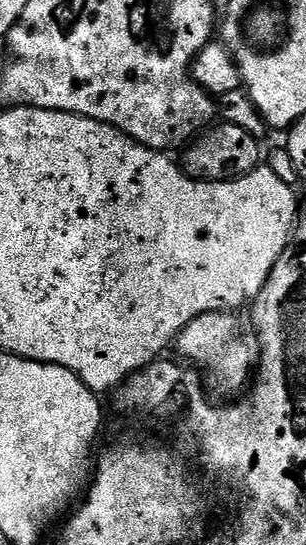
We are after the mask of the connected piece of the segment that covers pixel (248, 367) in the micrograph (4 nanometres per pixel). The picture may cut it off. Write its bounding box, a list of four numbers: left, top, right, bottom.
[175,312,255,392]

